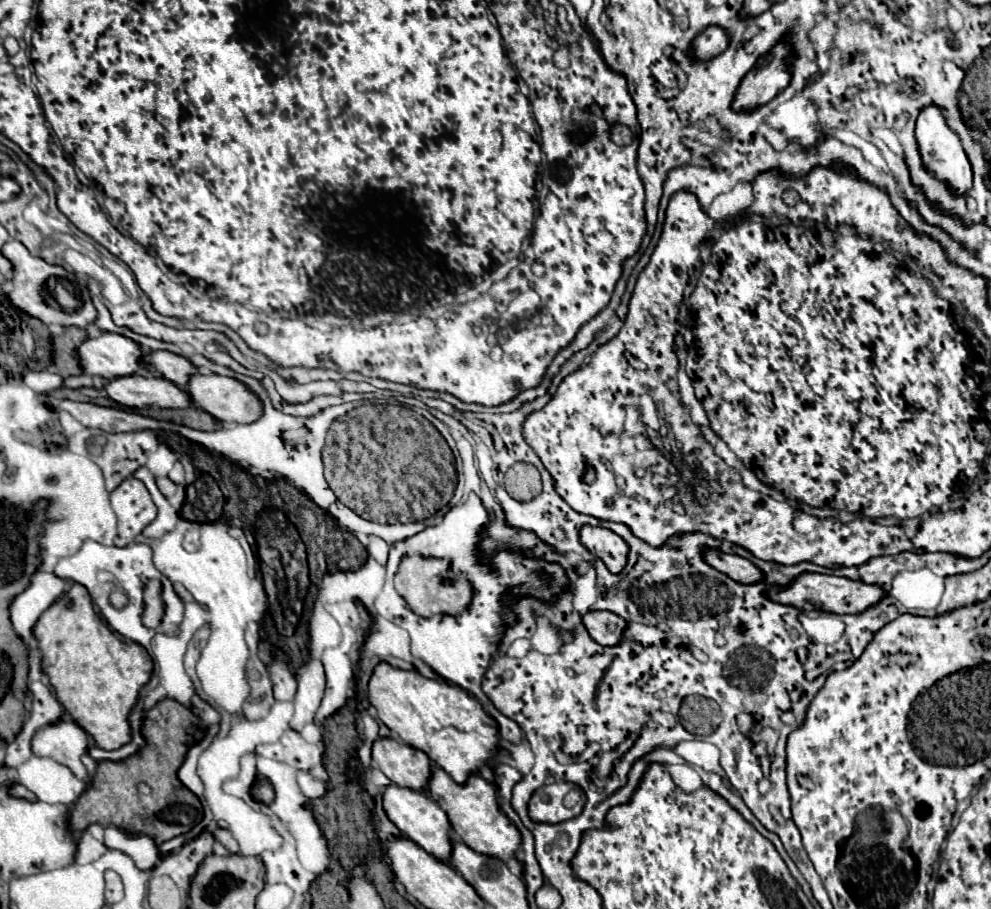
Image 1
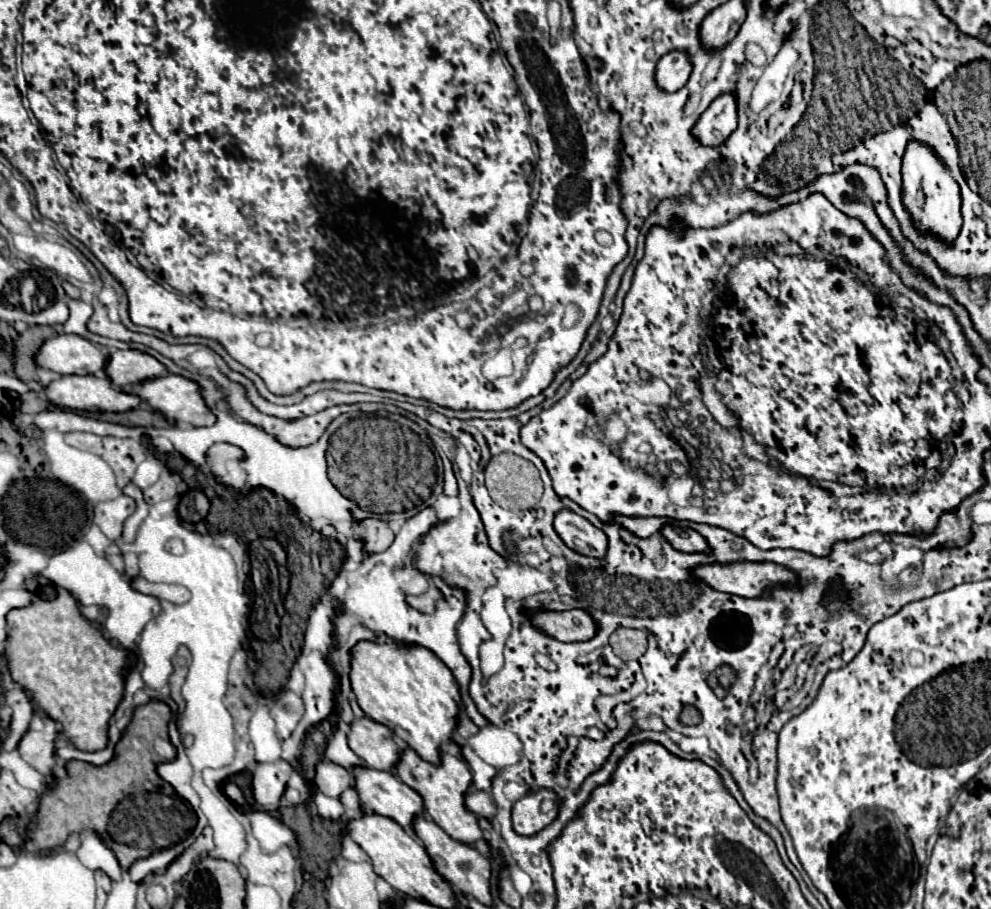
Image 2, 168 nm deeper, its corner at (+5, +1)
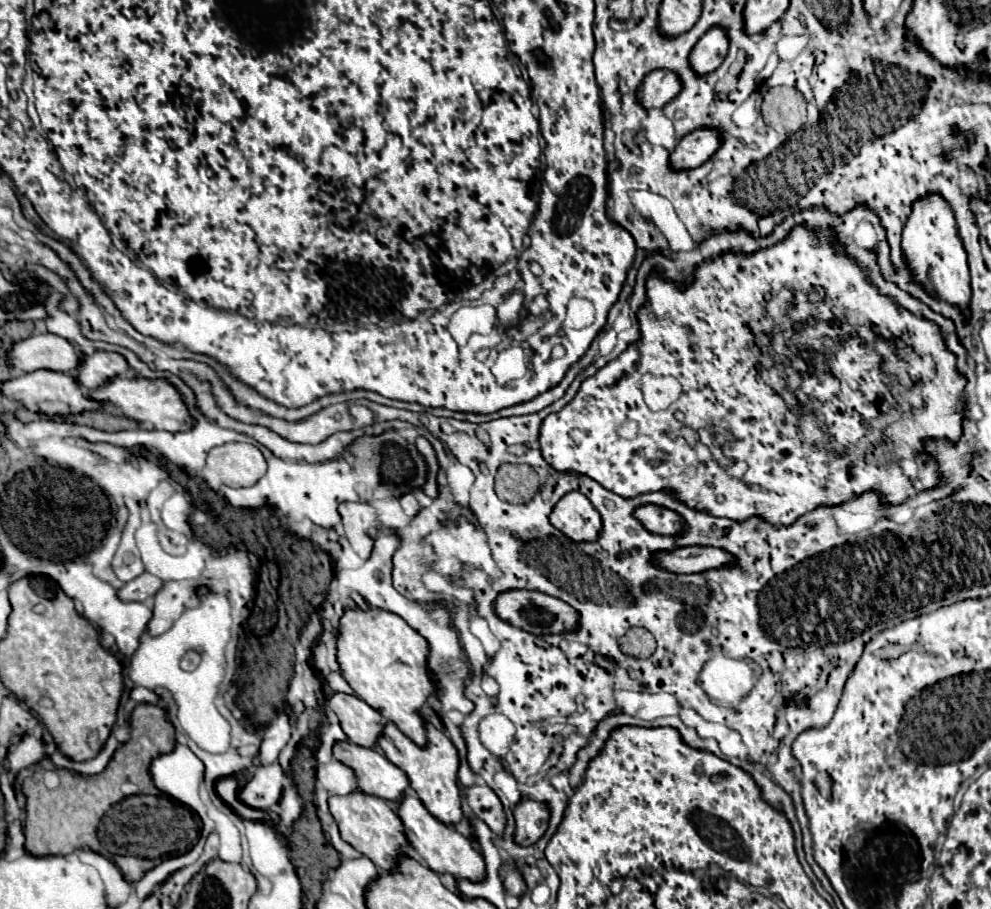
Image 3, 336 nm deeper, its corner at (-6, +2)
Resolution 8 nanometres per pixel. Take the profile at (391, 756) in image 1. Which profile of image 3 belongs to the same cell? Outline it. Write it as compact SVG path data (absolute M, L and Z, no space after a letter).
M333 694L327 698L327 708L339 716L341 728L347 738L363 748L375 748L377 738L383 734L383 716L357 696Z

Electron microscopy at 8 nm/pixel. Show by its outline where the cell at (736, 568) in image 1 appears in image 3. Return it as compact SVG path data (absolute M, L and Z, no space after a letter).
M641 506L635 510L635 518L653 534L675 536L685 530L685 522L677 512L659 506Z

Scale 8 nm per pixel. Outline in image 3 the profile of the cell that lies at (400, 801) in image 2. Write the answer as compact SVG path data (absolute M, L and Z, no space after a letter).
M337 742L333 756L355 770L361 792L397 804L407 796L411 786L407 774L377 750L355 746L351 742Z

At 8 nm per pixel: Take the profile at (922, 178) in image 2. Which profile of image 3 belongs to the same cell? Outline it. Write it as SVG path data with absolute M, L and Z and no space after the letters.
M927 194L925 198L919 198L913 204L913 210L903 228L901 246L907 256L909 268L913 270L913 278L921 282L929 290L929 294L957 304L967 314L971 298L967 252L959 238L953 208L949 206L949 202L945 202L945 198L941 198L941 194Z

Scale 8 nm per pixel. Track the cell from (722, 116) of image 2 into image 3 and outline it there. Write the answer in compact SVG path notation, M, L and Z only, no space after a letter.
M697 128L683 136L677 148L671 152L671 166L697 168L707 162L721 148L721 132L717 128Z

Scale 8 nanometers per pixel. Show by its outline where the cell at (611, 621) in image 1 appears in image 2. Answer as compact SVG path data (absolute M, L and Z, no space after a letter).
M582 609L536 611L530 615L530 623L558 641L586 641L596 633L596 621Z

